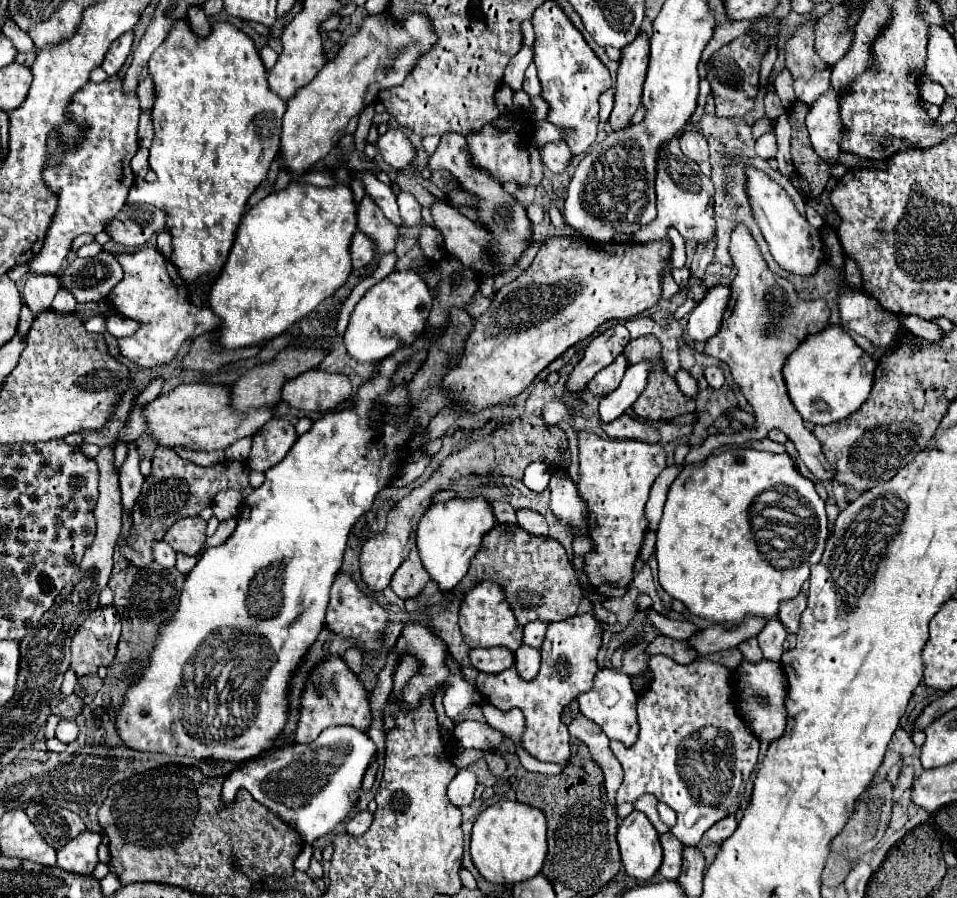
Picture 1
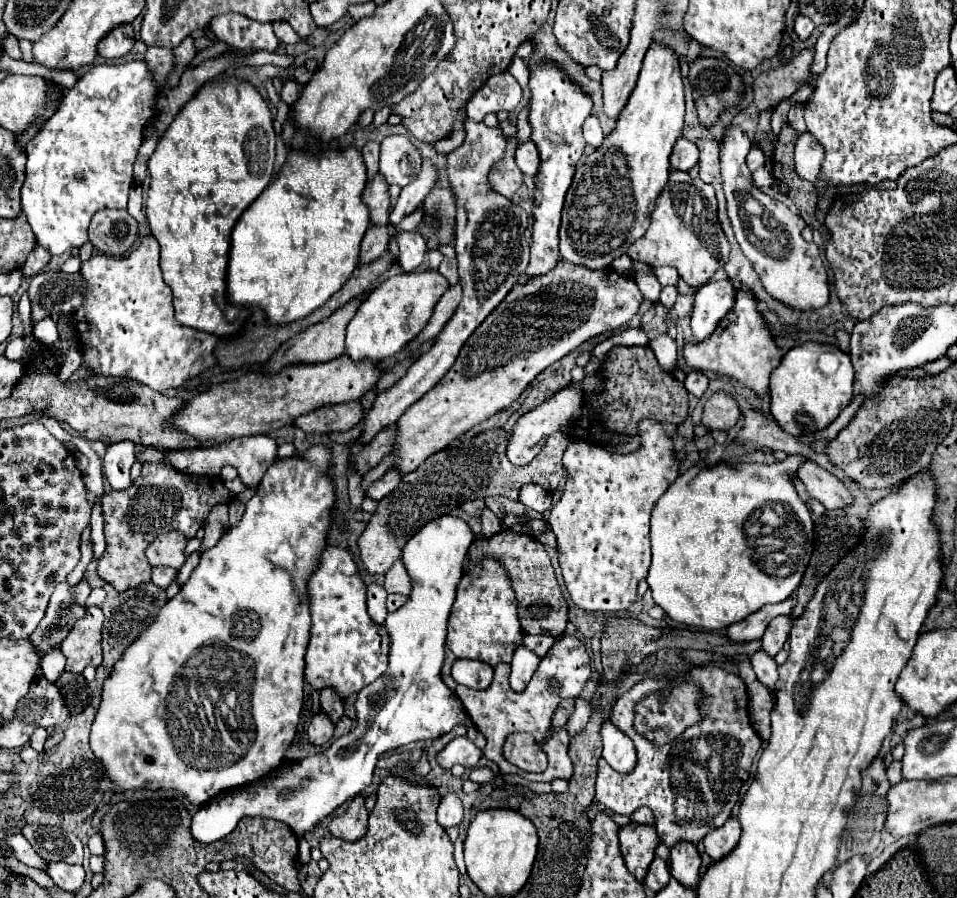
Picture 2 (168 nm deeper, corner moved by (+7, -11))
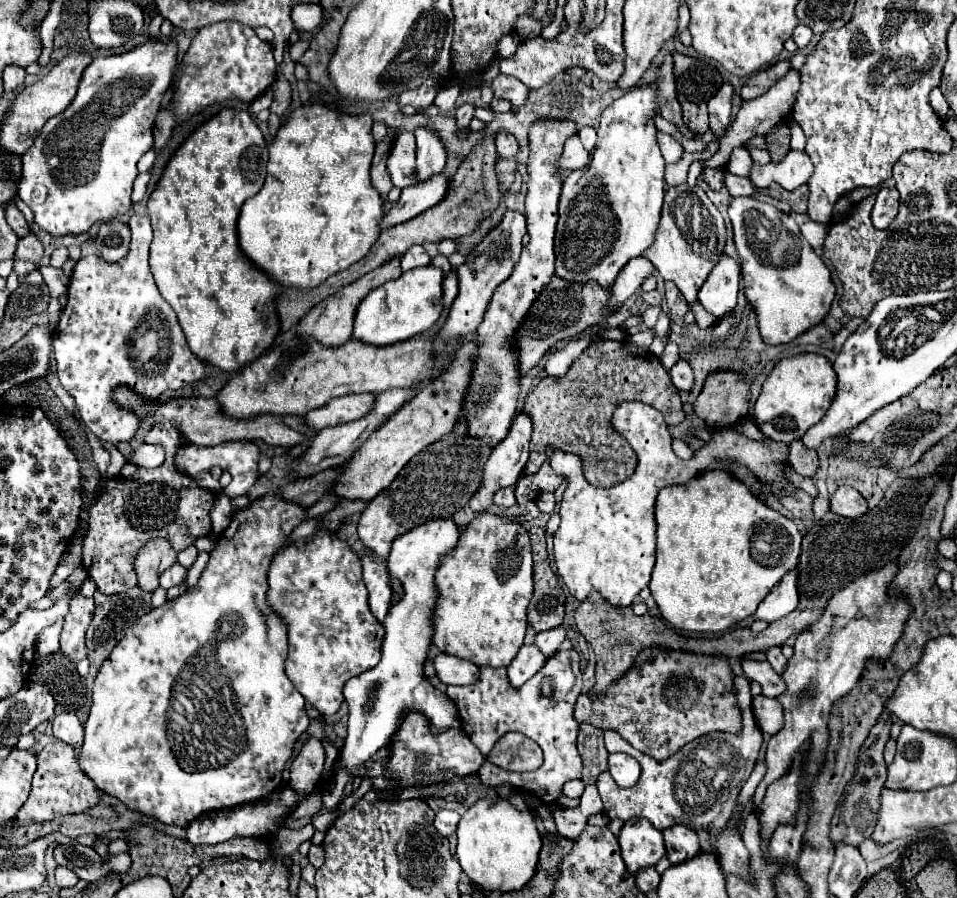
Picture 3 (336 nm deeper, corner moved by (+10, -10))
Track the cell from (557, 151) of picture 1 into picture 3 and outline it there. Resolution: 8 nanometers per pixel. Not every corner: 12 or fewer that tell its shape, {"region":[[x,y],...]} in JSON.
{"region":[[500,131],[496,135],[498,155],[504,159],[520,153],[516,137]]}

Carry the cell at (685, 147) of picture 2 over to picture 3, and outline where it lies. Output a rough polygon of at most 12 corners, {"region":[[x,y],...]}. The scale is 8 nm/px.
{"region":[[658,133],[666,163],[678,163],[684,149],[674,137]]}

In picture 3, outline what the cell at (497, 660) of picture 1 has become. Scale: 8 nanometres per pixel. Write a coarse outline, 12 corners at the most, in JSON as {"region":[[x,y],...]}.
{"region":[[446,653],[434,659],[446,685],[472,685],[478,665]]}

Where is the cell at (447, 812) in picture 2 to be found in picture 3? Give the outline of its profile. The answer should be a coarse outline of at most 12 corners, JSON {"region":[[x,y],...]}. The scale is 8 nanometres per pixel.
{"region":[[440,809],[434,827],[442,837],[456,833],[460,815]]}

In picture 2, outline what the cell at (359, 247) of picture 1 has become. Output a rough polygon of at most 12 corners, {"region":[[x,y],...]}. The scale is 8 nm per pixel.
{"region":[[369,226],[361,244],[361,262],[387,250],[391,228]]}

